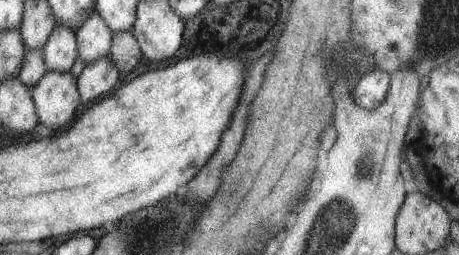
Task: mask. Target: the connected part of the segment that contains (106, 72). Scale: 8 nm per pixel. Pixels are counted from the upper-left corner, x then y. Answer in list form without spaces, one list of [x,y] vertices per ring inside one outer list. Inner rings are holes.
[[[108,55],[88,62],[76,78],[76,87],[83,107],[86,102],[93,102],[108,95],[115,82],[119,80],[119,69]]]

